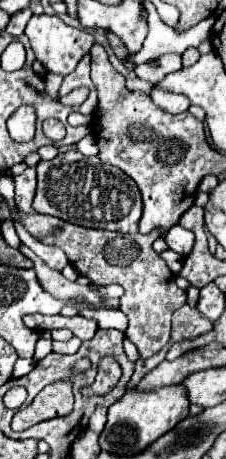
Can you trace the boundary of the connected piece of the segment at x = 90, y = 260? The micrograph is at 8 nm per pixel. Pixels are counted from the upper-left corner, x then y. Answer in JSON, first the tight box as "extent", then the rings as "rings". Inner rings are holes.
{"extent":[18,212,186,358],"rings":[[[18,212],[18,218],[34,238],[62,248],[70,258],[70,264],[80,274],[88,276],[92,284],[124,286],[126,292],[120,298],[120,310],[128,316],[126,336],[138,348],[140,358],[150,358],[162,346],[166,346],[166,342],[170,340],[172,312],[186,304],[186,292],[176,286],[174,274],[160,258],[160,254],[154,252],[152,248],[158,234],[152,232],[144,236],[144,234],[120,234],[110,230],[92,230],[92,228],[82,228],[76,224],[64,222],[60,218],[36,214],[36,212],[32,214]],[[130,252],[138,252],[138,254],[130,260]]]}

